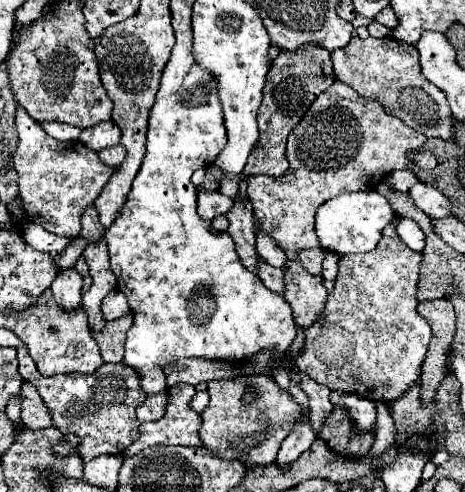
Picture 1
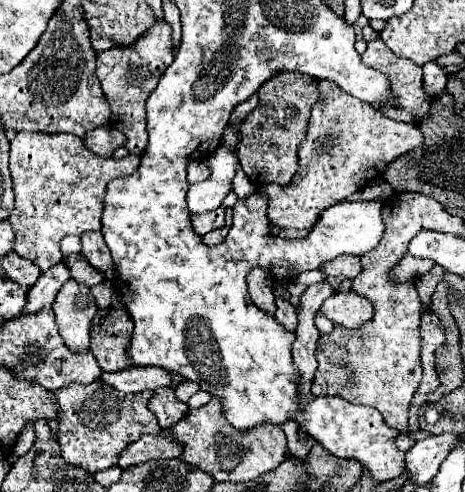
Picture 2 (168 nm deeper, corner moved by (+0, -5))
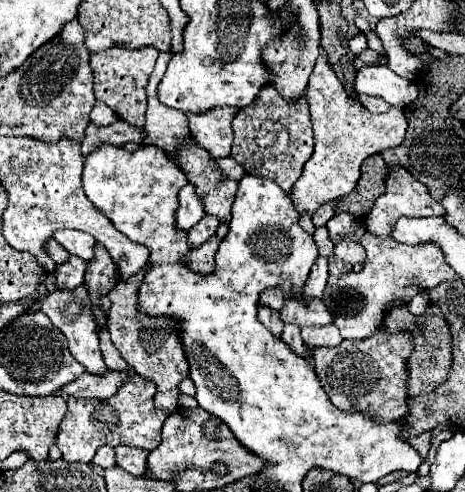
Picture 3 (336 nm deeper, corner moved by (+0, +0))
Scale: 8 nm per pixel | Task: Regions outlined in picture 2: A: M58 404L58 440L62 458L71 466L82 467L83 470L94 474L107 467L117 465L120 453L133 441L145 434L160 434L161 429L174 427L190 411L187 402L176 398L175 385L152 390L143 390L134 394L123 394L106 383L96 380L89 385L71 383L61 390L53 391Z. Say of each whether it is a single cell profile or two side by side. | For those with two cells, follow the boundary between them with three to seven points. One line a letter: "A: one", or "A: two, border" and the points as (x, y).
A: two, border (153, 391), (146, 405), (161, 428)

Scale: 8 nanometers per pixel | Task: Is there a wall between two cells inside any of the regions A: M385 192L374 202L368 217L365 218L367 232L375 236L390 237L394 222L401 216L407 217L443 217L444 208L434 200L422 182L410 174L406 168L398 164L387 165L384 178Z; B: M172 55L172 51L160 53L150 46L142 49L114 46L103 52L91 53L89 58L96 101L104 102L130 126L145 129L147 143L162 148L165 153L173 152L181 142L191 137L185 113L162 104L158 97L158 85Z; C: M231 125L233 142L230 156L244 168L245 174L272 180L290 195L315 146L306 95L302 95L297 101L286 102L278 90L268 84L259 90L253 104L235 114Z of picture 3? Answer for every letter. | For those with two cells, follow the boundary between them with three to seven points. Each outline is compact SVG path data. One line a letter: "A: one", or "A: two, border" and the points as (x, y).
A: one
B: two, border (160, 53), (155, 59), (153, 70), (149, 74), (146, 84), (145, 128)
C: one

